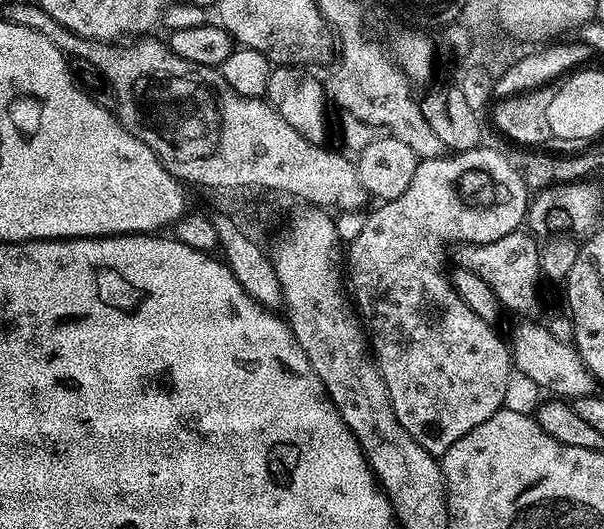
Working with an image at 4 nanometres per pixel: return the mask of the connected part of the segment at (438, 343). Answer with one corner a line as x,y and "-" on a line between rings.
479,146
467,152
455,152
432,156
428,160
419,160
416,174
412,174
412,182
408,182
408,190
404,190
404,194
400,194
400,198
379,203
378,209
367,215
364,230
360,230
360,235
355,240
349,241
348,251
344,256
344,272
348,277
348,288
352,293
353,303
360,313
365,331
368,333
368,344
372,349
374,362
384,378
384,386
388,390
388,398
392,402
392,410
396,414
400,426
404,426
404,430
408,430
408,434
412,434
412,438
416,438
416,442
420,442
420,446
424,446
424,450
428,450
436,458
443,456
448,450
448,446
452,446
452,442
460,442
460,438
464,438
464,434
468,434
468,430
476,430
476,426
480,426
480,422
488,422
488,418
492,418
492,414
496,414
503,408
504,390
507,389
508,378
512,371
512,357
507,341
505,339
502,341
494,333
495,325
491,321
480,318
480,314
476,314
464,303
464,298
460,298
460,294
456,294
456,290
450,285
447,275
438,269
442,264
442,243
445,240
464,244
496,242
496,238
504,238
504,234
519,231
527,219
528,189
519,165
513,164
504,153
486,147

